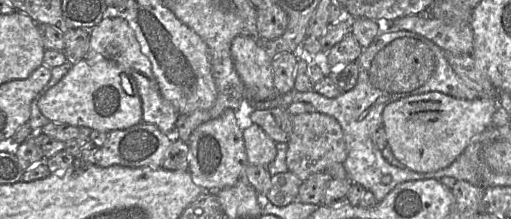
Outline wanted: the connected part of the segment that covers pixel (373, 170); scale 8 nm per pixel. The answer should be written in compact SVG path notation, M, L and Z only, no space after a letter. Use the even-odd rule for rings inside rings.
M379 19L379 20L375 20L375 21L377 21L379 24L380 33L374 38L374 40L371 42L371 44L361 52L360 56L355 61L358 65L359 76L358 76L357 84L355 85L355 87L353 89L351 89L350 91L344 92L344 93L340 93L335 98L327 98L327 97L325 97L325 96L323 96L323 95L313 91L313 90L309 91L309 92L299 92L299 91L296 91L295 89L293 89L291 91L291 95L292 95L292 100L294 102L308 103L315 109L316 112L329 115L329 116L335 118L339 122L339 124L342 127L345 141L346 141L346 145L347 145L347 158L344 161L343 166L344 166L345 170L347 171L348 178L352 181L352 183L355 183L355 182L359 183L366 190L371 191L374 194L377 201L381 202L385 198L385 196L388 193L390 193L397 185L402 184L402 183L407 182L407 181L421 180L422 174L426 175L426 173L418 173L418 172L412 171L406 167L396 167L396 166L391 165L390 163L388 163L384 159L381 151L374 145L374 143L372 141L372 136L378 128L383 127L382 113L383 113L384 108L389 103L397 101L399 99L413 96L413 95L420 95L420 94L424 94L424 93L428 93L428 92L434 92L434 91L441 92L441 93L444 93L446 95L449 95L449 96L452 96L455 98L466 99L466 100L476 99L476 98L478 98L478 94L474 89L468 87L463 82L463 80L455 73L455 71L452 69L451 65L449 64L449 62L446 58L446 52L442 48L440 48L438 45L436 45L435 43L433 43L429 39L427 39L419 34L416 34L416 33L413 33L410 31L391 31L391 30L389 30L389 23L390 22L386 21L385 19Z

